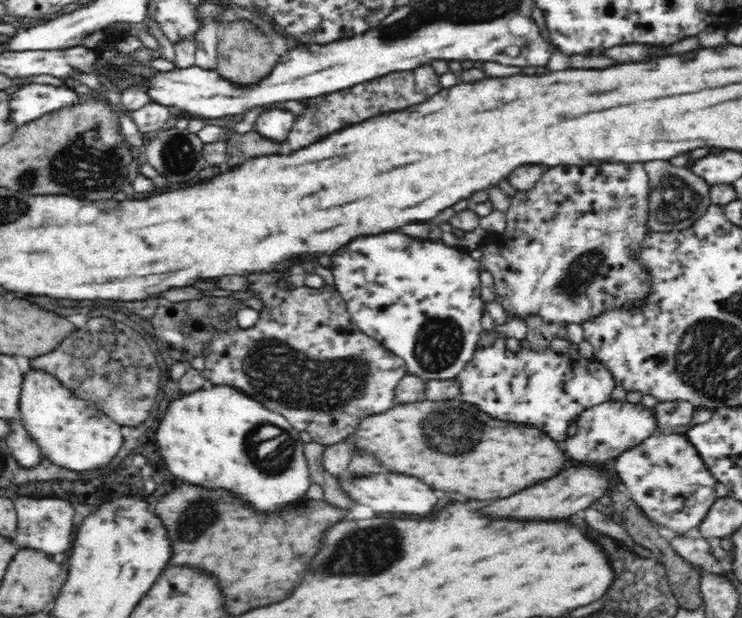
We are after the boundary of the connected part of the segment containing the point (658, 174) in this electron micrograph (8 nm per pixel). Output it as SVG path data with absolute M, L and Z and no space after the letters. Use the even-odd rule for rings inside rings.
M652 160L644 162L649 175L649 185L652 190L649 194L649 232L670 232L670 230L684 230L692 226L706 209L713 203L709 197L710 184L705 178L696 176L688 168L672 166L666 160Z

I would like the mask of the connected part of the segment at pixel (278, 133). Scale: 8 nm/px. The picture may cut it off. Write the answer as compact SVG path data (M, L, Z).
M266 109L253 124L253 130L271 141L286 141L292 130L295 116L286 109Z

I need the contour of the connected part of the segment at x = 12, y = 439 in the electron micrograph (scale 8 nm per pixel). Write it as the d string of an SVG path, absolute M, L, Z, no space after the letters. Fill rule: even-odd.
M10 420L11 433L4 438L8 444L8 450L12 452L12 457L16 459L16 463L24 468L34 468L40 464L42 454L38 444L34 442L34 438L30 438L30 433L23 427L21 423L15 423Z

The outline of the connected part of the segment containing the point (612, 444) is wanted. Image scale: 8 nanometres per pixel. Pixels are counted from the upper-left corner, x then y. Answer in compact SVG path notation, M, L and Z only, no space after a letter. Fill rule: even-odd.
M610 400L583 410L576 420L577 430L575 435L567 437L566 452L572 458L571 462L582 465L602 465L612 462L613 459L628 450L630 446L642 442L644 438L658 433L656 417L648 407L640 403L629 401Z

